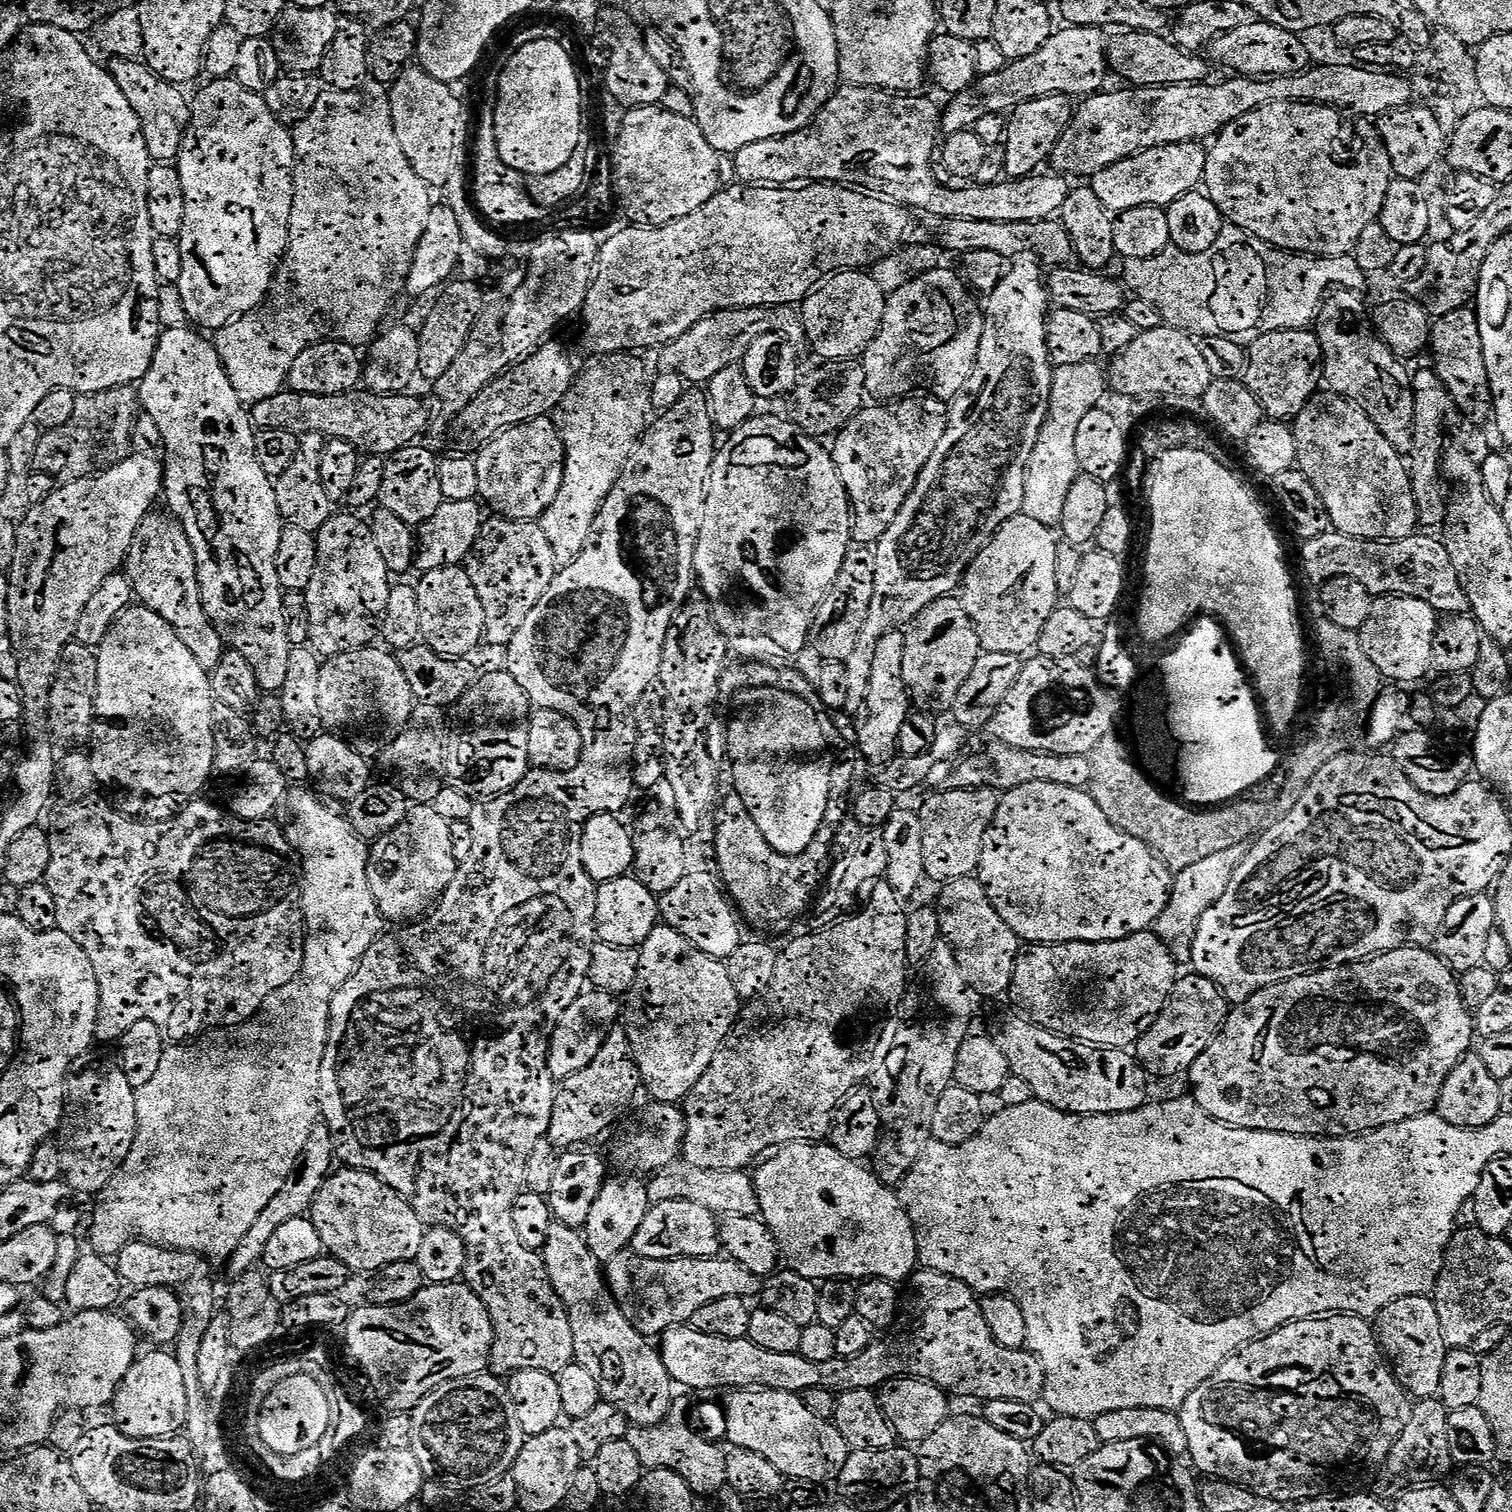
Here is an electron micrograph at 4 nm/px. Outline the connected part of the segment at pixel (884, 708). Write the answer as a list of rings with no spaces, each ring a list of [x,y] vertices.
[[[893,630],[877,641],[872,664],[869,668],[869,676],[864,687],[864,708],[856,722],[858,748],[872,764],[889,760],[895,753],[900,726],[909,712],[898,679],[899,640],[899,635]]]

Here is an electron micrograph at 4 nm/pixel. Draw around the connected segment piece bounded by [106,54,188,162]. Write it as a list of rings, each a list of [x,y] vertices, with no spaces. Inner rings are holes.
[[[120,54],[117,60],[107,61],[108,73],[118,82],[118,90],[126,94],[126,102],[130,102],[130,110],[140,123],[142,134],[146,138],[149,157],[156,162],[172,162],[180,155],[180,143],[184,138],[187,127],[188,104],[177,85],[171,84],[148,69],[148,65],[139,59],[127,60],[126,55]]]

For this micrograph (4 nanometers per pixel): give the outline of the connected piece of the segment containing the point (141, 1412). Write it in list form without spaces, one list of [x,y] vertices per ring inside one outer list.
[[[154,1350],[145,1355],[143,1353],[133,1361],[129,1371],[128,1380],[123,1380],[120,1384],[124,1392],[117,1388],[120,1398],[113,1398],[110,1406],[110,1411],[114,1414],[112,1420],[118,1429],[130,1438],[144,1438],[144,1430],[148,1432],[148,1438],[154,1438],[154,1426],[158,1426],[158,1424],[160,1424],[160,1428],[162,1428],[162,1424],[166,1424],[168,1434],[181,1431],[185,1427],[188,1404],[182,1369],[180,1369],[175,1353],[164,1350]]]

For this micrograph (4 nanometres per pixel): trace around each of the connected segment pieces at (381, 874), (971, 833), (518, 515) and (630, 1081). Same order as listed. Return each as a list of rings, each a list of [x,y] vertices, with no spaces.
[[[420,802],[409,807],[397,827],[369,845],[367,886],[385,921],[395,916],[412,918],[427,911],[450,884],[458,859],[450,828],[451,823],[435,813],[430,804]]]
[[[963,784],[950,786],[933,792],[921,792],[915,797],[916,848],[919,871],[924,871],[928,878],[944,876],[947,872],[958,872],[969,867],[974,850],[976,835],[980,829],[988,807],[992,802],[993,789],[987,784]]]
[[[545,413],[502,426],[471,453],[474,474],[472,496],[489,517],[536,520],[546,502],[550,502],[554,490],[558,490],[567,453],[563,434]]]
[[[619,1024],[612,1027],[600,1048],[600,1052],[594,1060],[585,1064],[580,1071],[561,1081],[551,1103],[549,1121],[546,1125],[546,1137],[558,1150],[570,1150],[579,1147],[580,1142],[586,1142],[597,1136],[601,1137],[614,1125],[618,1124],[621,1118],[629,1111],[635,1103],[638,1090],[641,1091],[643,1080],[638,1064],[634,1061],[633,1050],[630,1041],[623,1027]]]

